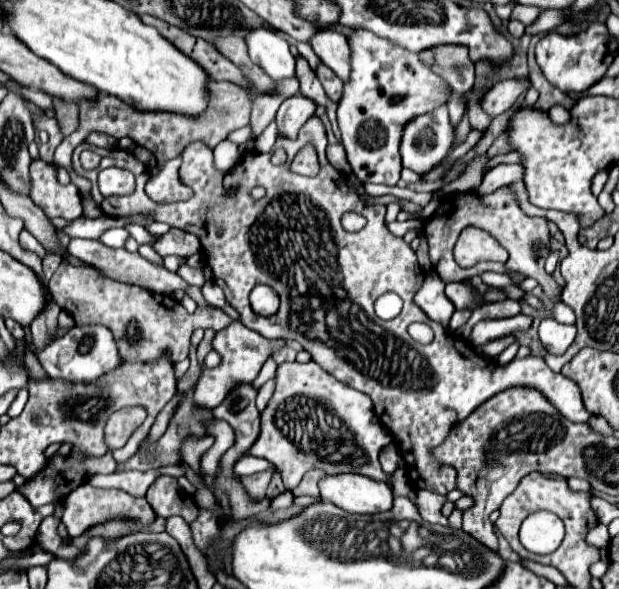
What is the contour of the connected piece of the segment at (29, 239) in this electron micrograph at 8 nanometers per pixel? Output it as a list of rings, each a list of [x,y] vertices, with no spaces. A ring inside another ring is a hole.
[[[23,230],[21,232],[21,236],[19,236],[19,244],[21,244],[21,248],[25,248],[25,250],[29,250],[29,252],[35,252],[39,258],[43,258],[47,252],[45,252],[45,248],[35,240],[35,236],[31,236],[27,230]]]

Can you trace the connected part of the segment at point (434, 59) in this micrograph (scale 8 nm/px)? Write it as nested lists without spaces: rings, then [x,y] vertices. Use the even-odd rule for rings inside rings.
[[[439,44],[421,50],[419,60],[425,66],[431,64],[431,70],[453,88],[455,96],[451,98],[451,104],[447,104],[447,108],[451,124],[457,126],[461,120],[459,110],[463,110],[463,94],[469,92],[475,82],[475,64],[469,58],[469,48],[461,44]]]

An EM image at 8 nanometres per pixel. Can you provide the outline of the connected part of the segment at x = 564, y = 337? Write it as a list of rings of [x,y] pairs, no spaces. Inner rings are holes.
[[[545,318],[539,326],[539,338],[541,338],[543,346],[547,348],[549,354],[555,354],[555,356],[563,354],[571,346],[575,332],[577,332],[575,326],[565,326],[551,318]]]

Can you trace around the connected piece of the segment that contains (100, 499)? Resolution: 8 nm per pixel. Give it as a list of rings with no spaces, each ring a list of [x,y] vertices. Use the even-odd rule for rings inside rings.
[[[89,482],[79,484],[71,494],[67,494],[67,498],[63,500],[63,522],[69,530],[69,536],[79,536],[83,530],[87,530],[93,524],[99,522],[107,522],[115,516],[129,516],[135,518],[139,522],[153,522],[155,512],[151,512],[151,506],[147,504],[145,498],[135,498],[123,490],[103,490],[103,488],[93,488]]]

